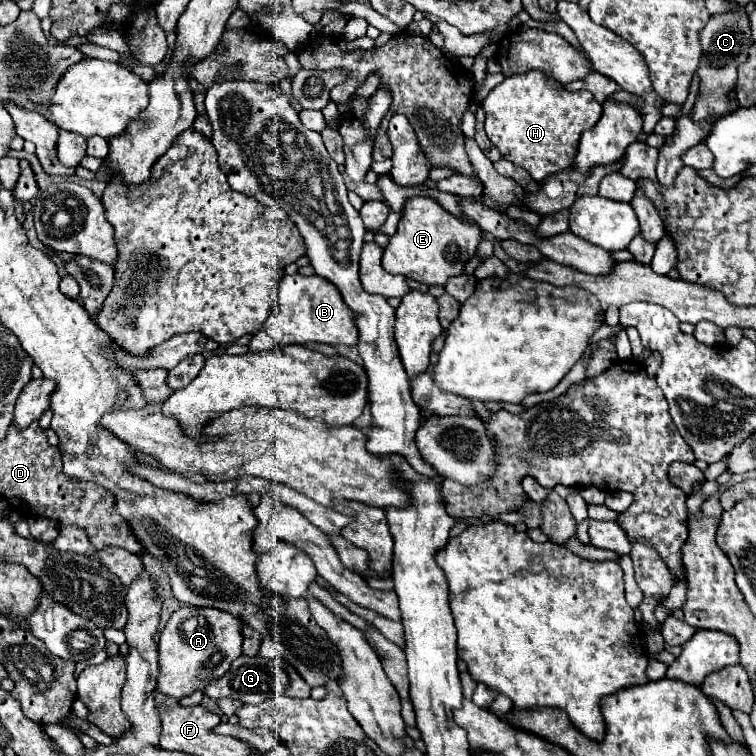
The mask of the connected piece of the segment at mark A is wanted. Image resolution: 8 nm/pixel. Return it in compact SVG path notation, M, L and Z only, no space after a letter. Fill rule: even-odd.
M184 606L176 610L160 632L160 676L156 690L180 700L194 690L220 680L232 660L242 654L242 624L236 616L216 608Z

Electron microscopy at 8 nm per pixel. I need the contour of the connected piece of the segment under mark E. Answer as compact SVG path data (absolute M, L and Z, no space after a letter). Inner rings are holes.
M414 196L406 200L398 230L388 238L382 254L382 266L390 274L400 274L426 286L444 286L448 278L460 276L466 262L476 254L482 230L470 218L458 218L446 212L434 198Z

